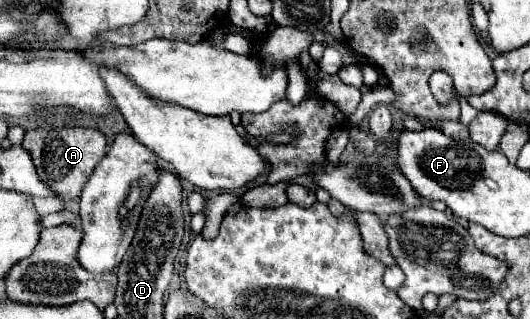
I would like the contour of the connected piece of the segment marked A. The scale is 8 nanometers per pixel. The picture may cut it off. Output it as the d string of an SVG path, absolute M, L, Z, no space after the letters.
M57 127L57 129L35 129L27 131L23 139L23 147L31 153L37 173L53 191L57 191L63 199L79 197L83 185L93 173L95 165L105 157L107 139L99 129L91 127Z

